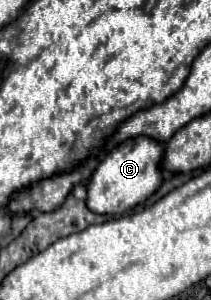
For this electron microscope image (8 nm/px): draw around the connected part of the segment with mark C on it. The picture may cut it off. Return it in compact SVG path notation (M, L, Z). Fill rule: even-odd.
M136 137L120 143L100 161L94 175L90 177L86 207L96 215L122 215L144 203L162 183L162 173L158 167L162 151L164 145L148 137Z

